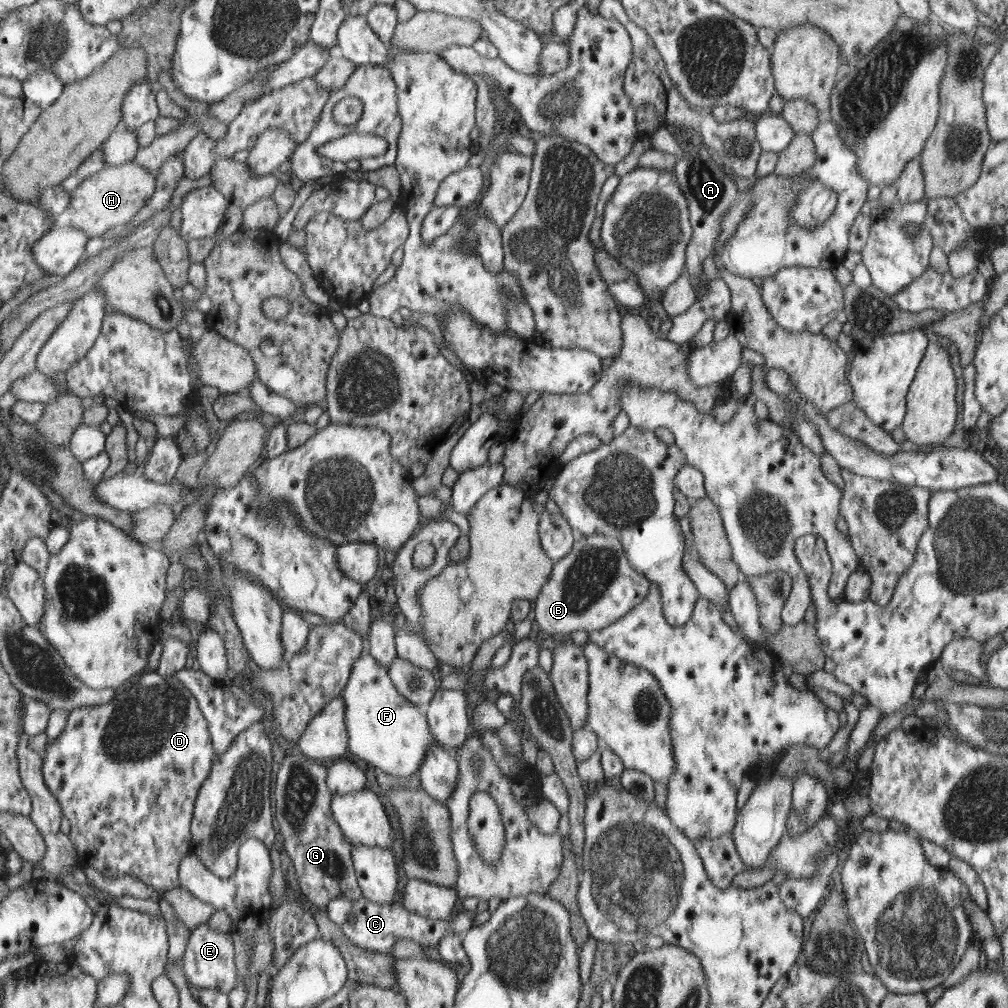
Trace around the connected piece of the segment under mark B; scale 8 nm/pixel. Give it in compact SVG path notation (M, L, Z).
M602 533L584 535L575 541L574 547L563 559L554 562L548 582L535 598L534 617L545 637L580 630L591 633L610 627L612 623L622 619L632 608L644 602L648 594L651 594L651 582L630 563L626 549L618 539Z

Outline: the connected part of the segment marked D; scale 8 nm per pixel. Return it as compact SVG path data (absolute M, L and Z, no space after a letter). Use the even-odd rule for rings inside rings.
M150 673L150 678L158 678L158 682L150 684L148 678L144 682L142 679L142 710L146 710L142 714L142 724L140 724L140 682L136 679L132 680L123 688L117 690L114 698L103 706L88 706L72 710L68 715L68 722L65 730L58 736L54 743L48 745L44 753L42 773L44 781L50 790L50 793L59 800L60 808L62 808L64 816L70 820L71 831L69 833L75 850L77 851L77 867L84 868L90 866L102 873L102 876L110 879L116 879L124 873L130 873L138 879L142 879L144 883L158 889L158 891L166 892L174 888L178 888L180 884L179 868L182 866L183 860L188 853L193 850L193 837L191 833L191 822L193 813L195 812L195 800L199 796L199 789L207 781L208 776L212 772L212 748L213 741L211 734L208 734L209 722L204 720L203 712L199 708L196 697L187 689L180 680L174 676L167 676L160 680L160 676L154 676Z

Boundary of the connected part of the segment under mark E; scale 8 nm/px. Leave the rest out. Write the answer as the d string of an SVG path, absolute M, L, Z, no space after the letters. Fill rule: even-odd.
M208 921L194 927L189 934L182 962L184 962L186 978L196 988L218 990L228 995L237 986L239 976L236 975L236 964L234 964L234 943L232 943L231 931L216 931L208 925Z

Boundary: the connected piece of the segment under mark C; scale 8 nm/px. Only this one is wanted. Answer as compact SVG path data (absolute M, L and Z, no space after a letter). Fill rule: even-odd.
M360 896L358 900L348 900L340 898L331 900L327 904L328 917L334 924L337 924L342 932L360 947L372 949L374 952L386 954L392 952L393 945L399 938L409 938L423 945L426 950L436 953L436 948L440 944L440 938L446 933L456 933L461 937L472 929L473 920L466 912L459 912L456 916L450 916L446 920L436 920L406 910L401 903L378 904L370 899ZM350 914L354 920L350 922Z

